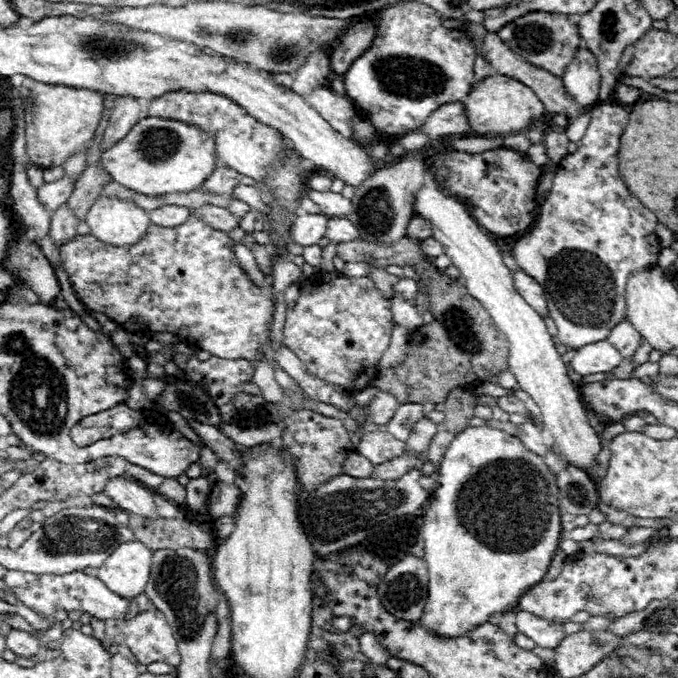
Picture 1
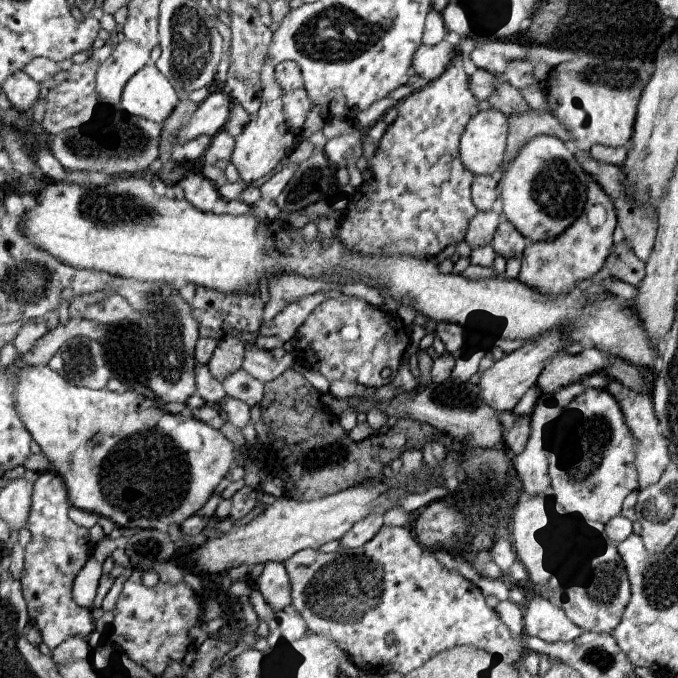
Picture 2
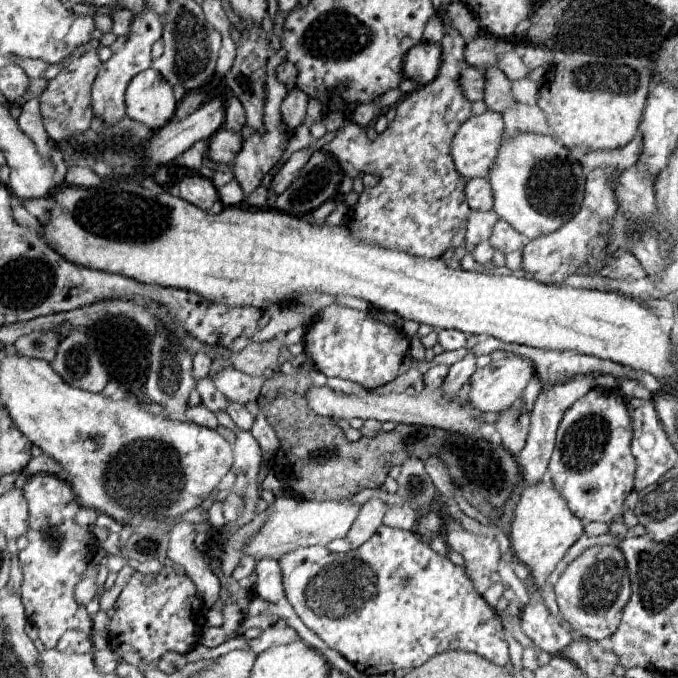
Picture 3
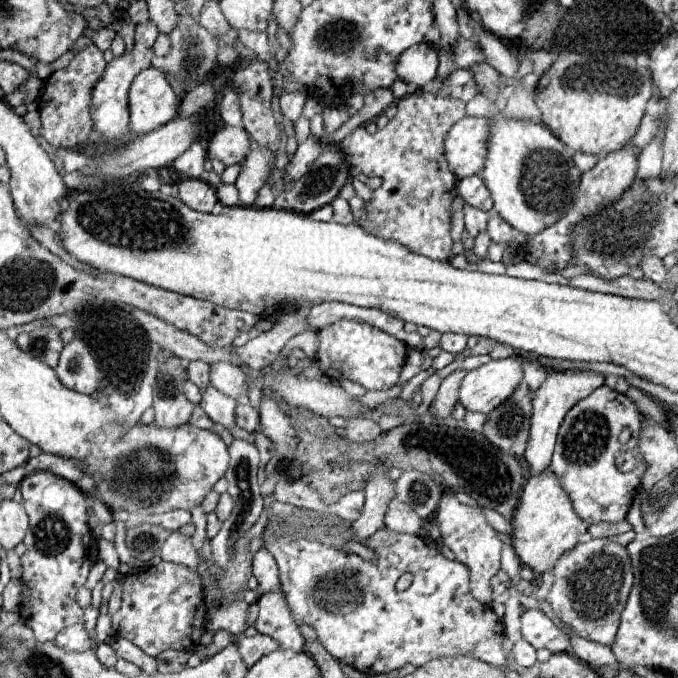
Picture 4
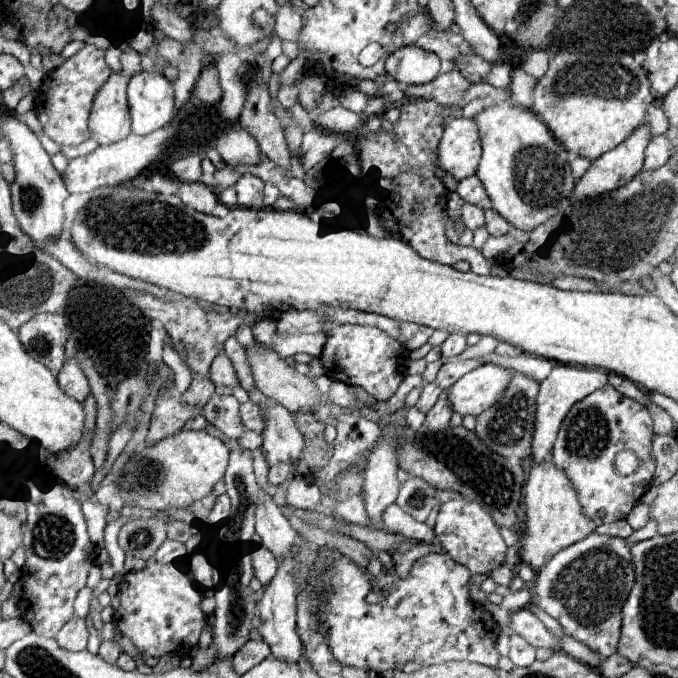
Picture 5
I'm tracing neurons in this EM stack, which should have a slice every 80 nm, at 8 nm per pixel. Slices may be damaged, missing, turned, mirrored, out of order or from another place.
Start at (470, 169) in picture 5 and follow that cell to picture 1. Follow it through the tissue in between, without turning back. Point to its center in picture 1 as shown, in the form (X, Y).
(117, 220)

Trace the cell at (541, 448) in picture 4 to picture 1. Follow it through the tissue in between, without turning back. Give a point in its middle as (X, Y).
(450, 118)

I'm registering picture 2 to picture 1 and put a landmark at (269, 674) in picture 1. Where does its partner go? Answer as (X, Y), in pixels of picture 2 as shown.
(20, 214)

